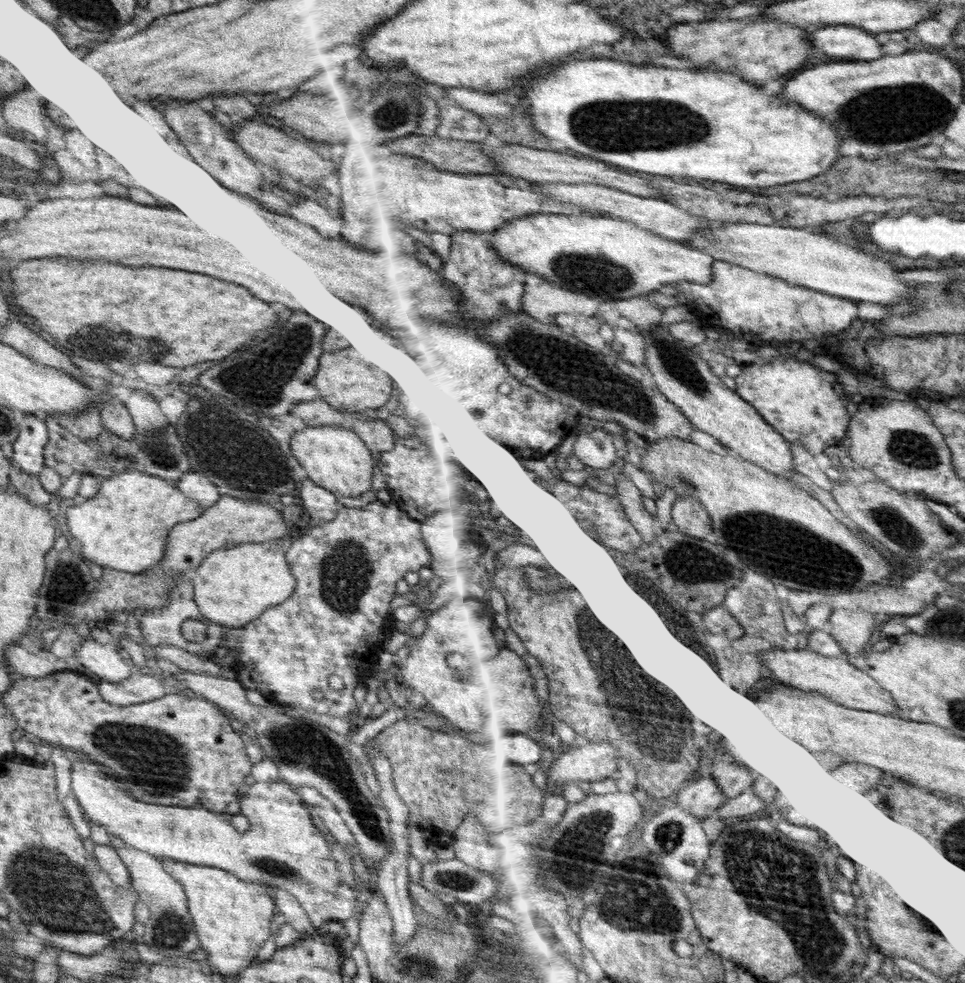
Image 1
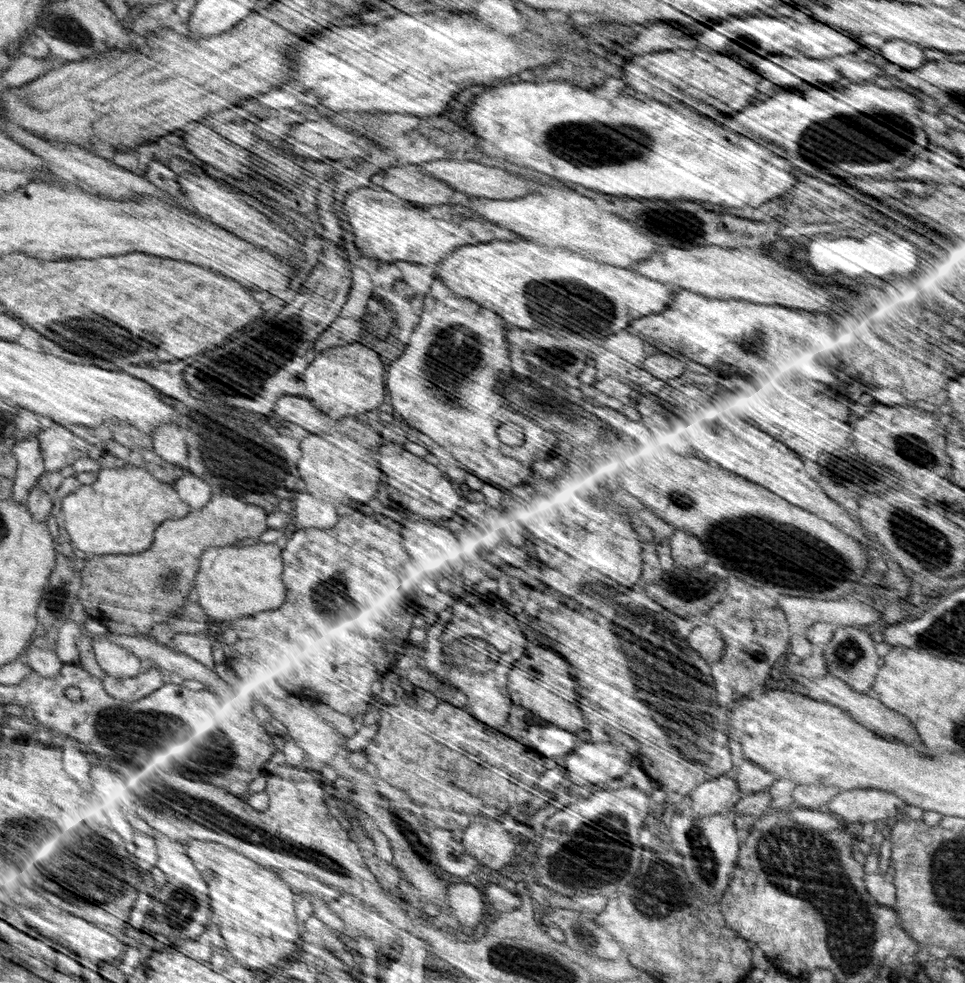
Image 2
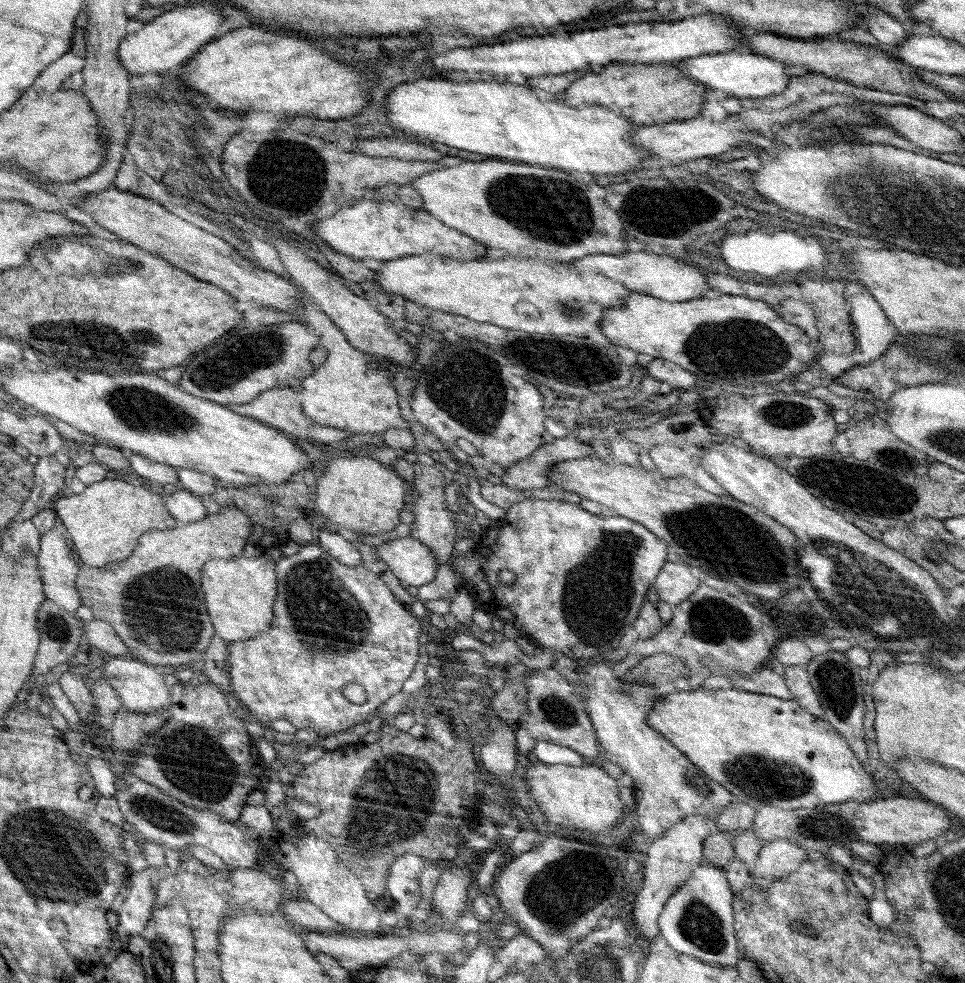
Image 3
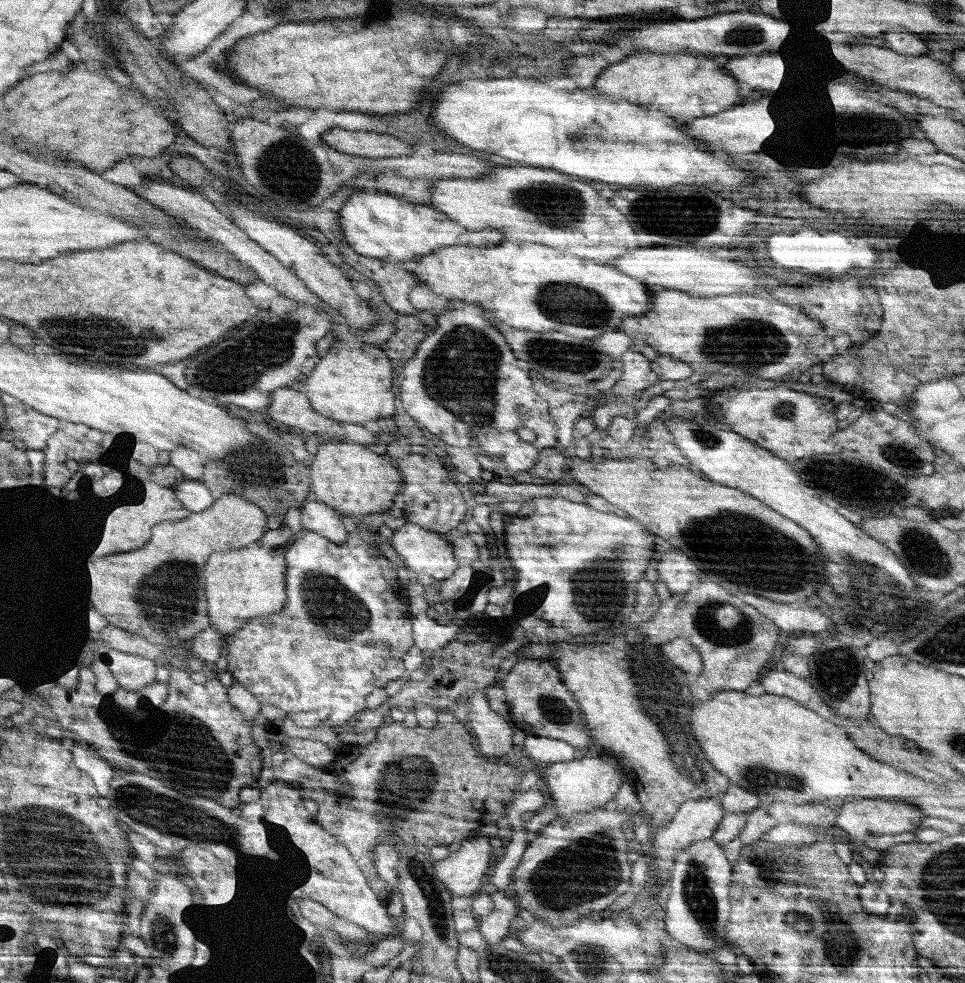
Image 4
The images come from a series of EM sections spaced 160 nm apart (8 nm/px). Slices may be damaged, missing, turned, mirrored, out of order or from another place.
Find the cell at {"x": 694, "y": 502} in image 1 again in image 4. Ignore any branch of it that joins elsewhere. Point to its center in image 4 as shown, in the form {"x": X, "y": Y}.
{"x": 677, "y": 572}

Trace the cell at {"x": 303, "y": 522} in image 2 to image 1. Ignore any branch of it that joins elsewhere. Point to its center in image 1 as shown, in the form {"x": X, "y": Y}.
{"x": 322, "y": 505}

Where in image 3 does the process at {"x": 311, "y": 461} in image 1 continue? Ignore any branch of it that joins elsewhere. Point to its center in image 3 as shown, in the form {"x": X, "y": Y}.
{"x": 360, "y": 494}

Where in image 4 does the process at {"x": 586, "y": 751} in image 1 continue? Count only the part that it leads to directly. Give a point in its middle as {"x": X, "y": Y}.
{"x": 581, "y": 787}

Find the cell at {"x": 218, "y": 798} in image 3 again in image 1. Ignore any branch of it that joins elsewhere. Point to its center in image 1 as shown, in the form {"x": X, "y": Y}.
{"x": 175, "y": 751}

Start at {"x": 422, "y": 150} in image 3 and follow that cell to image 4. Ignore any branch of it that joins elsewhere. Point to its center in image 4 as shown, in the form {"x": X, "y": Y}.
{"x": 356, "y": 143}

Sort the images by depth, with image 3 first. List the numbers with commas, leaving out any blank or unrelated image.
3, 4, 2, 1

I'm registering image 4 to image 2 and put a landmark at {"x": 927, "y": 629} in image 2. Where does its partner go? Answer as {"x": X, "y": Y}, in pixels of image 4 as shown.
{"x": 918, "y": 635}

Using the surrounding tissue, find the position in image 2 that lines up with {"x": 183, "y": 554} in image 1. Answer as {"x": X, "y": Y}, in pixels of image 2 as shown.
{"x": 183, "y": 542}

